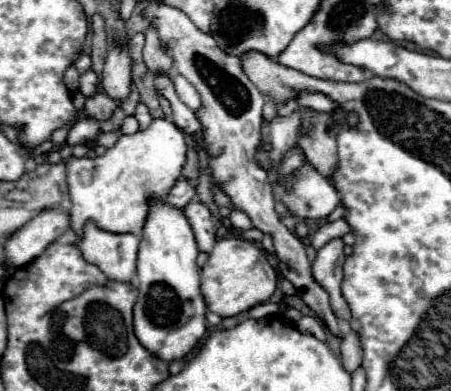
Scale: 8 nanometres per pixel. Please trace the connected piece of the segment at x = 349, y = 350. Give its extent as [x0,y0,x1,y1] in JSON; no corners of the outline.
[341,332,361,372]

